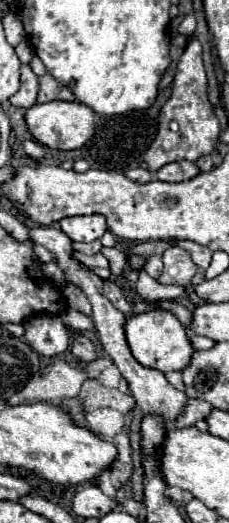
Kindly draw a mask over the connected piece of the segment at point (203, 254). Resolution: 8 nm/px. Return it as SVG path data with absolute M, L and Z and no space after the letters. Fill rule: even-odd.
M177 241L177 247L189 251L189 253L191 253L191 259L193 259L193 263L195 263L197 267L201 267L201 269L207 269L207 267L209 267L213 253L211 253L207 247L197 245L197 243L193 243L193 241Z

